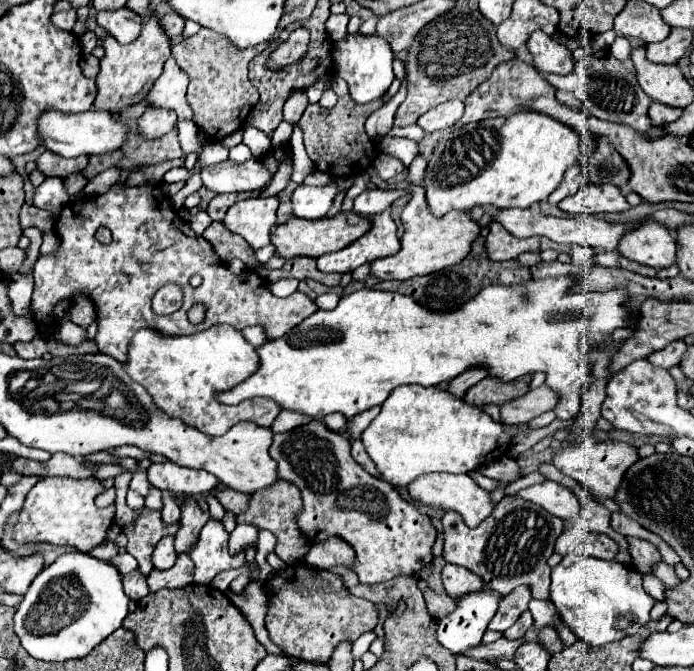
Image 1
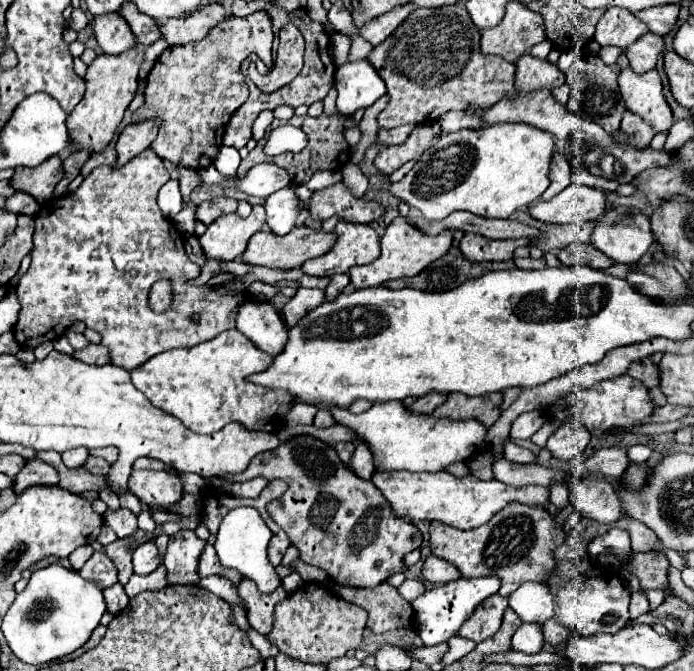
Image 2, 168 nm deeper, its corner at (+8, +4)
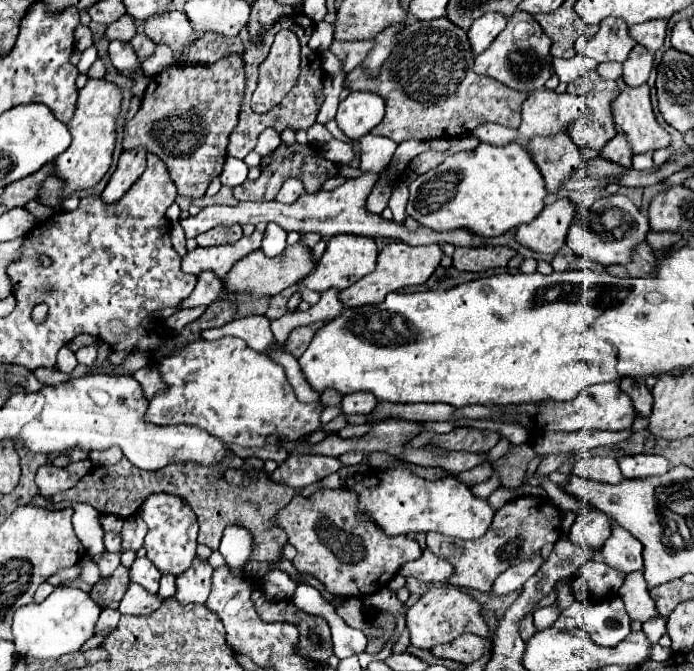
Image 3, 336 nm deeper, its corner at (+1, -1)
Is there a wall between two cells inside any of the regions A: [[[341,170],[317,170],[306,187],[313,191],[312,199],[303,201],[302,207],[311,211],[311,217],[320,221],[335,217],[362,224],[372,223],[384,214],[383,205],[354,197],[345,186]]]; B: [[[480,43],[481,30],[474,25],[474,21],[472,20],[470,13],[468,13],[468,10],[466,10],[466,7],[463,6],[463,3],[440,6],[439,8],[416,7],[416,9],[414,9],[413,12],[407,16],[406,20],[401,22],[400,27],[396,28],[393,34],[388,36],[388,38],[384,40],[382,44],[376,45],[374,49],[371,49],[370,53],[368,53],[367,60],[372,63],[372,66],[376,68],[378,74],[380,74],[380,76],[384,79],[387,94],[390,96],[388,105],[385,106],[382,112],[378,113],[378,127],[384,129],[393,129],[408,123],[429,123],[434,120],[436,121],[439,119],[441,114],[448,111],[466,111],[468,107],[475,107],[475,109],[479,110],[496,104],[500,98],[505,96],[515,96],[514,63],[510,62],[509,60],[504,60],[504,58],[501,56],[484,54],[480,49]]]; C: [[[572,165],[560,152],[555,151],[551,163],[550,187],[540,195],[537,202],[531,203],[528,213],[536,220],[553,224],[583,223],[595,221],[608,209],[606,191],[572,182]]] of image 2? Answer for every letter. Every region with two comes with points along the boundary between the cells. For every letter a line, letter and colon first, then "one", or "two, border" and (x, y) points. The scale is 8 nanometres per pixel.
A: two, border (341, 183), (334, 183), (331, 186), (313, 192)
B: one
C: two, border (572, 183), (550, 199), (540, 199)

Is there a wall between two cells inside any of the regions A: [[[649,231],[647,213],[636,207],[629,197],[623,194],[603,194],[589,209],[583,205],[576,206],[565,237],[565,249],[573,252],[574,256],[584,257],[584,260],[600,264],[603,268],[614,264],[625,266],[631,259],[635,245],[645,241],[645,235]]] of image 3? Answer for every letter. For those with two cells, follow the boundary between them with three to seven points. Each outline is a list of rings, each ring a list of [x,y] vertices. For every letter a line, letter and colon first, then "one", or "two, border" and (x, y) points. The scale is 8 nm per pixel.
A: one

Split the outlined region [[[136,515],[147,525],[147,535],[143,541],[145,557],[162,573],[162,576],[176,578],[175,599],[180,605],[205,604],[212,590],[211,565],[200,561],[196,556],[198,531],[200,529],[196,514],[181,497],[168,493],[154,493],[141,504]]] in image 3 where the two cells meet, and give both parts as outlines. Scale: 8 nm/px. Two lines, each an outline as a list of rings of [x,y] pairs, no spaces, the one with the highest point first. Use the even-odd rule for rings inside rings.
[[[154,493],[141,504],[136,515],[147,525],[147,535],[143,541],[145,557],[162,573],[162,576],[182,576],[190,569],[196,557],[198,531],[200,529],[196,514],[186,505],[181,497],[169,496],[168,493]]]
[[[195,557],[190,569],[176,577],[175,599],[180,605],[205,604],[212,590],[211,565]]]

